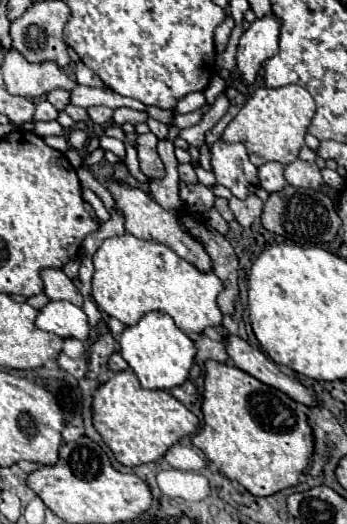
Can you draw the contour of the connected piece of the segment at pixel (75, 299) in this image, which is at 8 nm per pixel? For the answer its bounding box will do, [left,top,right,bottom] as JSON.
[41,268,83,306]

